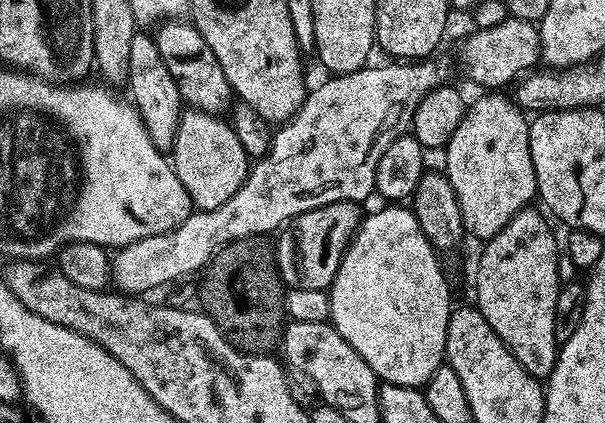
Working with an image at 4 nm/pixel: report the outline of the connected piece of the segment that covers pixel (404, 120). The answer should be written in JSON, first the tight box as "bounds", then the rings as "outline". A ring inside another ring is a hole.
{"bounds":[111,57,450,296],"outline":[[[437,57],[410,62],[389,60],[386,66],[367,64],[362,70],[326,77],[326,82],[319,83],[314,90],[312,87],[306,93],[305,102],[297,113],[276,127],[271,148],[250,165],[247,180],[243,180],[239,192],[235,192],[227,204],[219,204],[219,208],[210,210],[194,209],[183,224],[120,247],[111,258],[112,285],[130,296],[145,296],[148,290],[177,282],[196,270],[197,273],[204,271],[209,261],[235,240],[256,234],[272,235],[272,230],[279,229],[285,221],[286,225],[303,212],[311,212],[332,202],[364,203],[364,198],[374,193],[375,168],[383,146],[381,130],[387,129],[393,122],[394,135],[406,133],[413,125],[415,108],[419,108],[423,96],[450,81],[448,60]]]}

